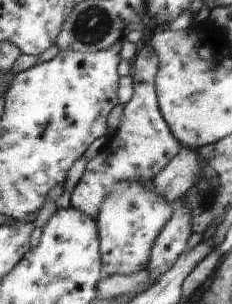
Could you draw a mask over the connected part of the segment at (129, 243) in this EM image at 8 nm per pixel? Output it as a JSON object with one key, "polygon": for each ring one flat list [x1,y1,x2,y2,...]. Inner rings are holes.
{"polygon":[[153,180,118,182,101,205,100,212,96,214,101,261,104,263,103,275,129,276,146,269,157,237,172,219,173,208,174,205,157,192]]}

